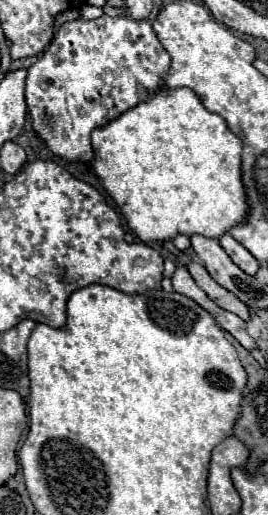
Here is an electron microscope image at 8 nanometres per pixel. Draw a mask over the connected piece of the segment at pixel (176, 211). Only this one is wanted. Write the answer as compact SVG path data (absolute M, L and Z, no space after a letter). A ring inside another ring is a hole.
M163 87L151 93L147 101L141 101L137 107L95 129L91 145L95 155L89 167L143 243L165 241L177 235L219 239L233 225L245 221L247 203L241 183L243 141L227 127L223 117L207 111L201 99L187 87Z

